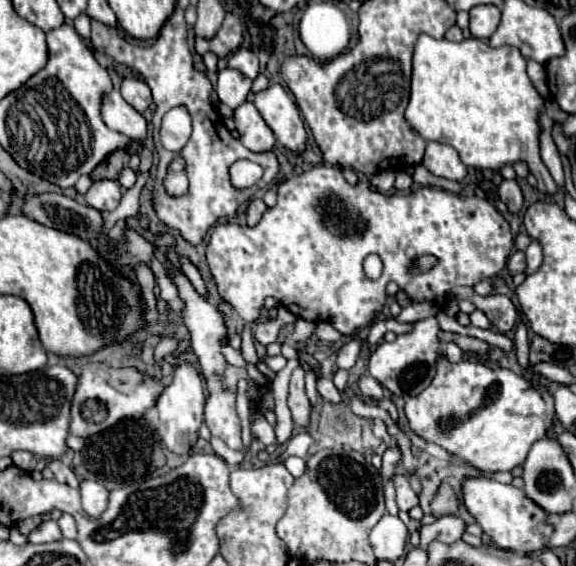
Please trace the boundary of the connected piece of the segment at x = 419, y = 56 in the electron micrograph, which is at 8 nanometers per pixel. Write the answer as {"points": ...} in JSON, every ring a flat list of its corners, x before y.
{"points":[[419,35,413,51,411,95,405,121,425,141,453,147,467,167,499,169,515,161,527,161,529,171,547,197,557,193,547,167,539,157,537,113,543,99,525,73,525,57,515,47,491,47,481,39,459,43]]}

